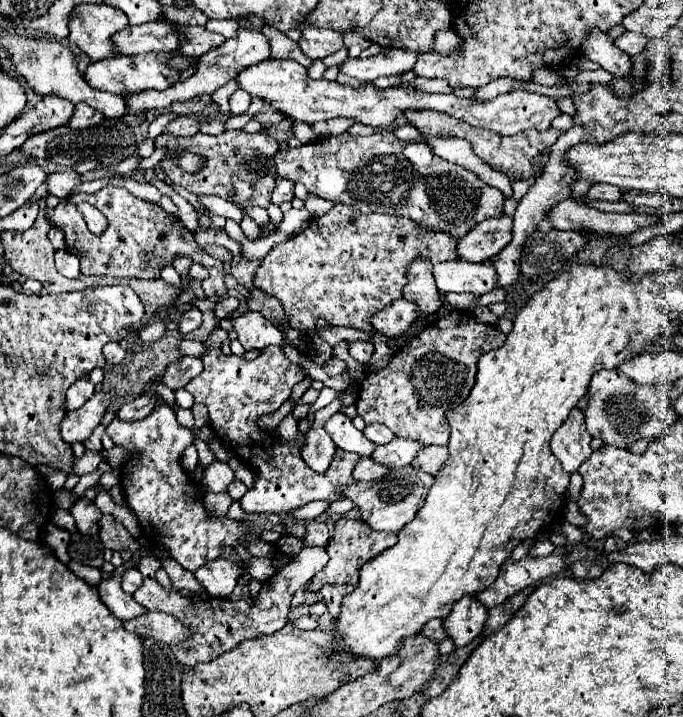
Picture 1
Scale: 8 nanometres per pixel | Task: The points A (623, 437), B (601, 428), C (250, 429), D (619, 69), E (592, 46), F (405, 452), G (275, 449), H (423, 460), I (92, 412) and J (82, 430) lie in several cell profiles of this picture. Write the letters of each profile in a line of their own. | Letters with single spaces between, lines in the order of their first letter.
A B
C G
D E
F
H
I J

